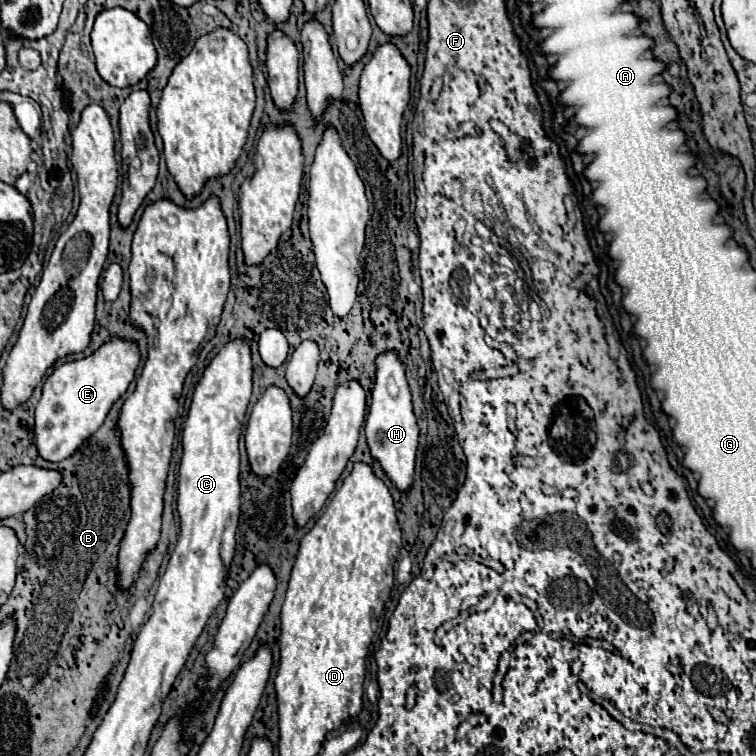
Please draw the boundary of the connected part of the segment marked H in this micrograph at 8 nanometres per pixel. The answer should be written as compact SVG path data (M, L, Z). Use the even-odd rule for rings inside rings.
M383 351L375 357L375 387L373 387L373 401L367 415L365 435L371 449L371 455L381 463L385 473L391 477L397 489L407 491L413 481L413 467L415 467L415 453L419 445L419 427L411 407L411 391L405 377L405 365L399 359L397 351Z

